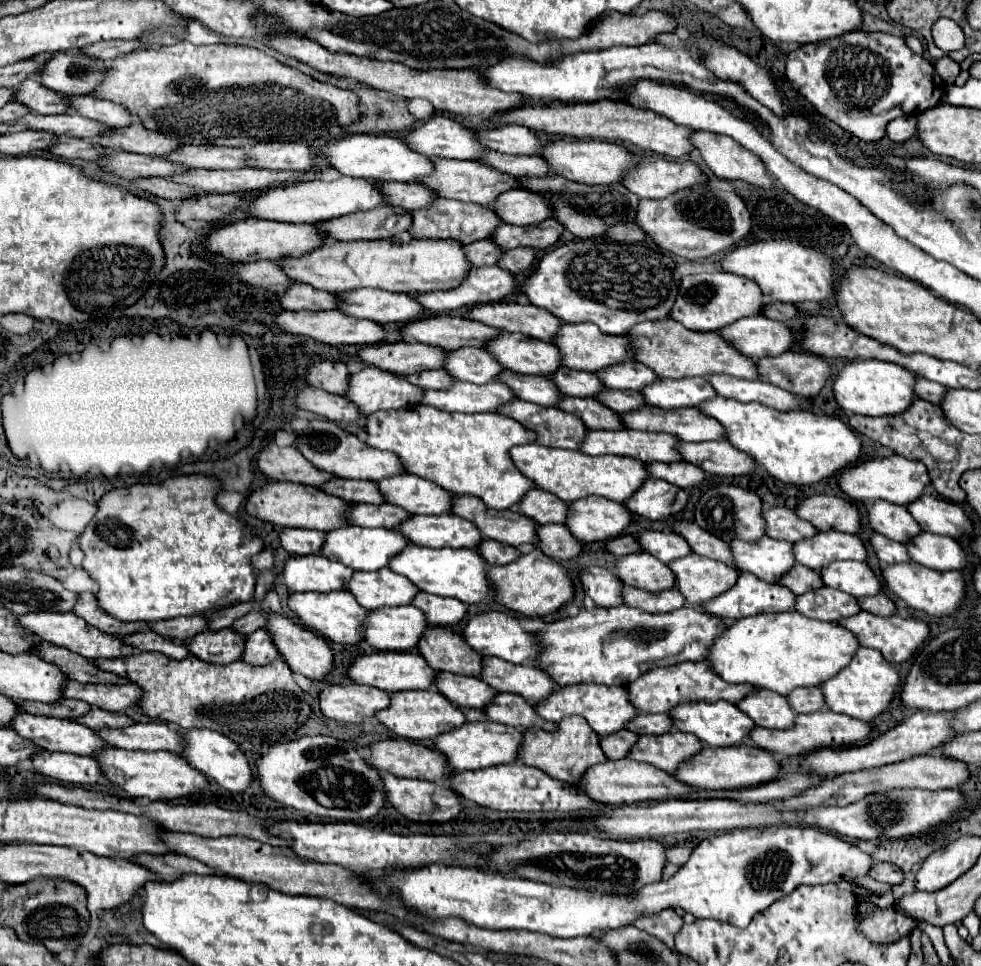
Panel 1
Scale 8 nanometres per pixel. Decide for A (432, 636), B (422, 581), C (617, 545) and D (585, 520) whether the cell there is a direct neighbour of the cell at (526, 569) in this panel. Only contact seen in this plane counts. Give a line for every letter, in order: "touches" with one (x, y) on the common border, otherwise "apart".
A: apart
B: touches (489, 582)
C: apart
D: apart

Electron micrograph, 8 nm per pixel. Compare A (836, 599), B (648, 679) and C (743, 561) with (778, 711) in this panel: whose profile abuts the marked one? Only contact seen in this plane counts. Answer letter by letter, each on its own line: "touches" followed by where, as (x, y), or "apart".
A: apart
B: touches (744, 696)
C: apart

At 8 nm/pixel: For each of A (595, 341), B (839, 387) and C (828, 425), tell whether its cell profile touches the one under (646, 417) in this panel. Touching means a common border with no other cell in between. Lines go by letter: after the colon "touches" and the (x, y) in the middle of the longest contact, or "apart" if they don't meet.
A: apart
B: apart
C: touches (714, 419)

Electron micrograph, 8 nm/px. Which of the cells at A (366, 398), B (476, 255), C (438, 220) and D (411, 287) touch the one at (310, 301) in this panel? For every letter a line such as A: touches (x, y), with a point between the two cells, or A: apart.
A: apart
B: apart
C: apart
D: touches (314, 287)

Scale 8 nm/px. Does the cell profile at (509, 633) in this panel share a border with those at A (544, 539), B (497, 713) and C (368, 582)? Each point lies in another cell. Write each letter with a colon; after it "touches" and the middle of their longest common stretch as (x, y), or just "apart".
A: apart
B: apart
C: apart

